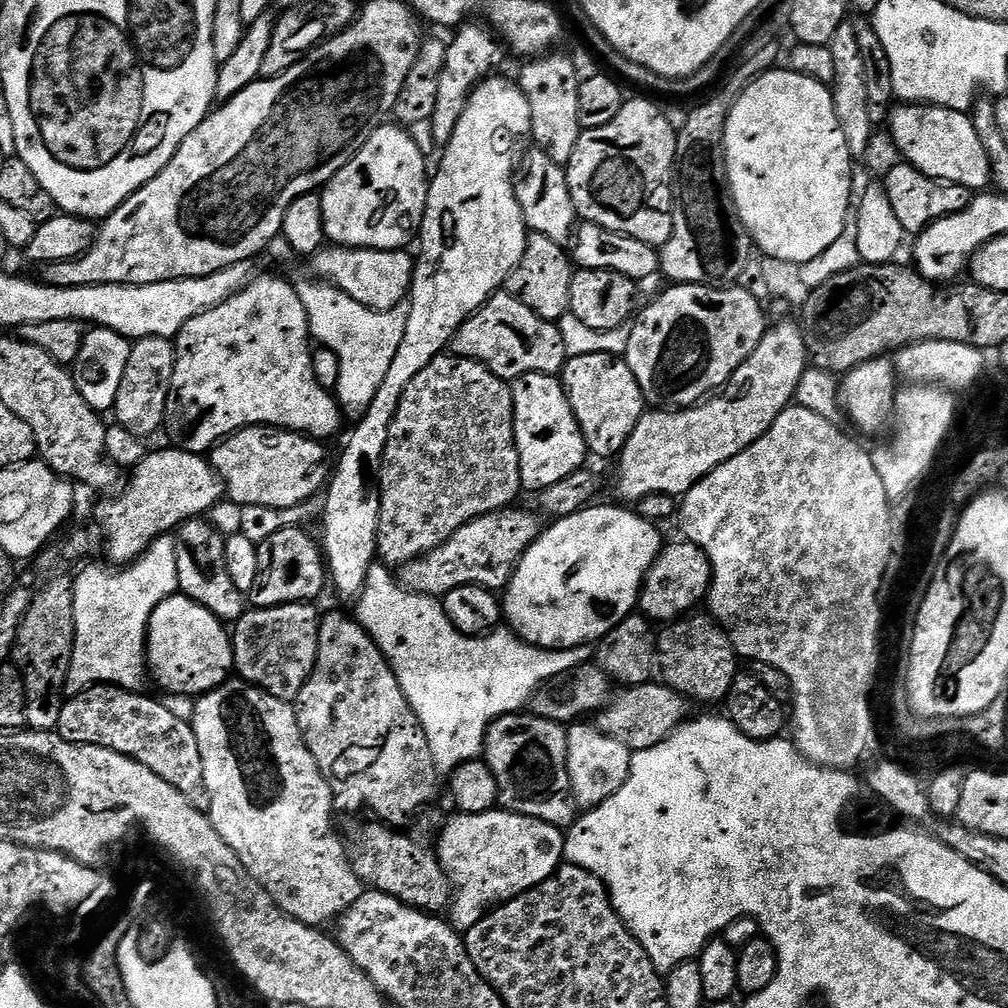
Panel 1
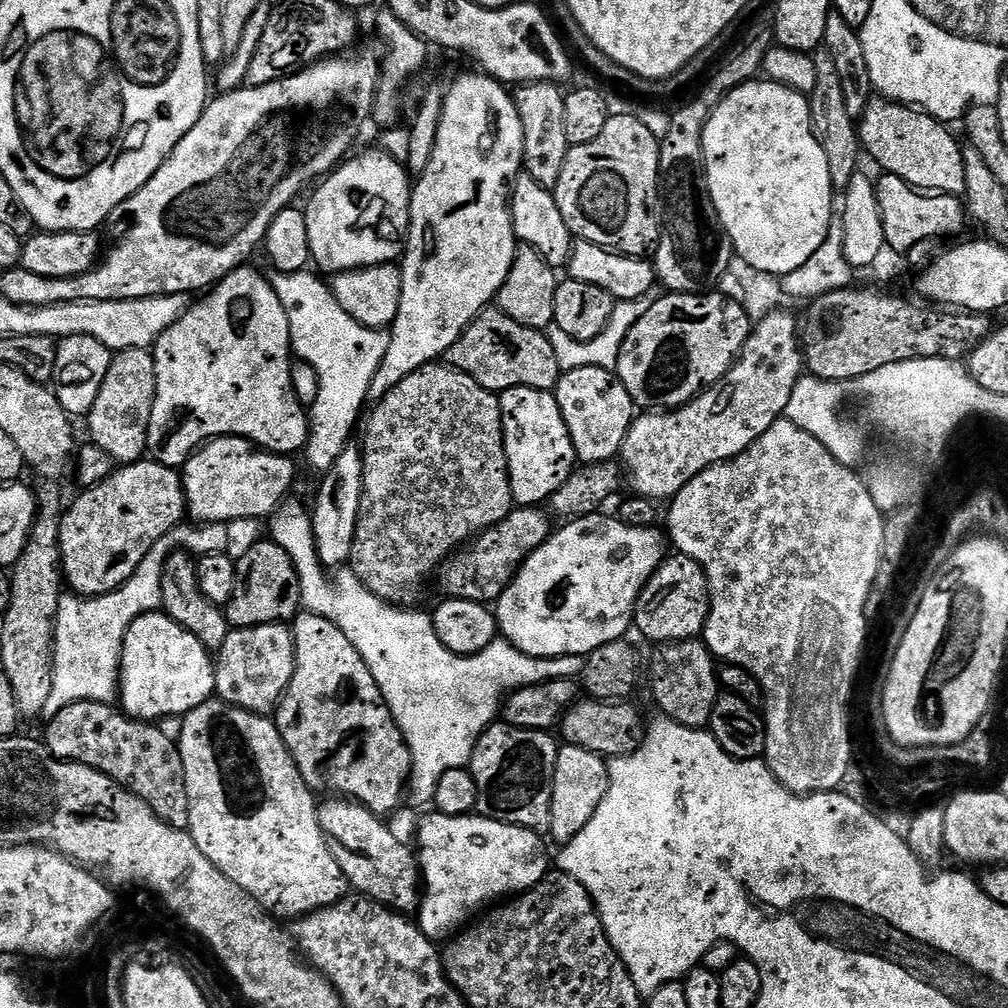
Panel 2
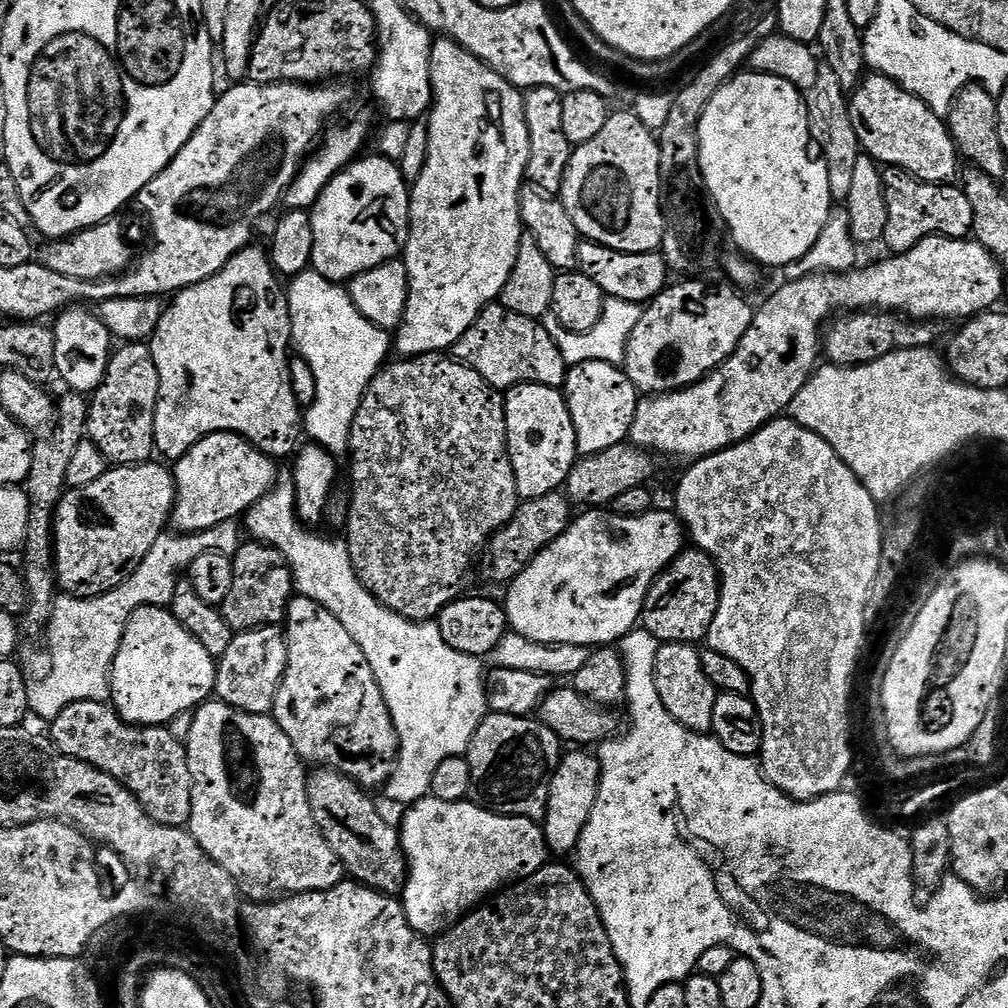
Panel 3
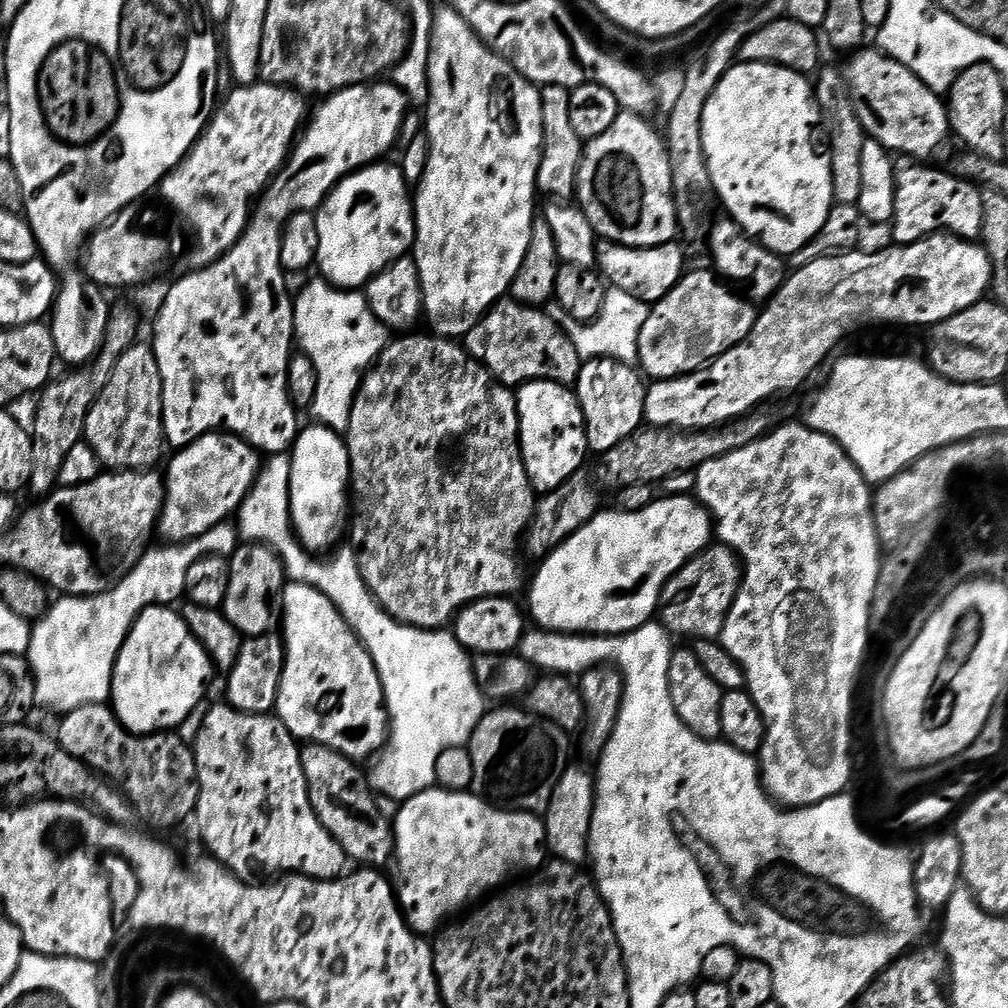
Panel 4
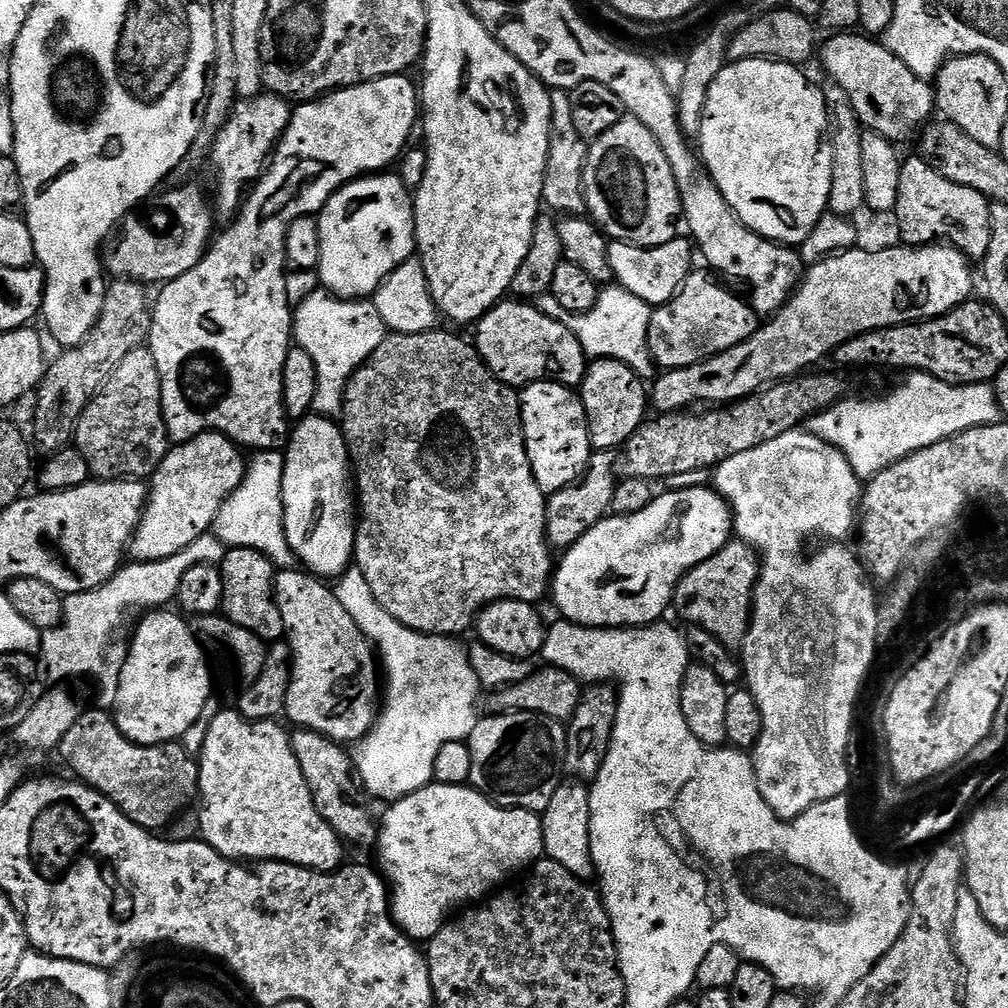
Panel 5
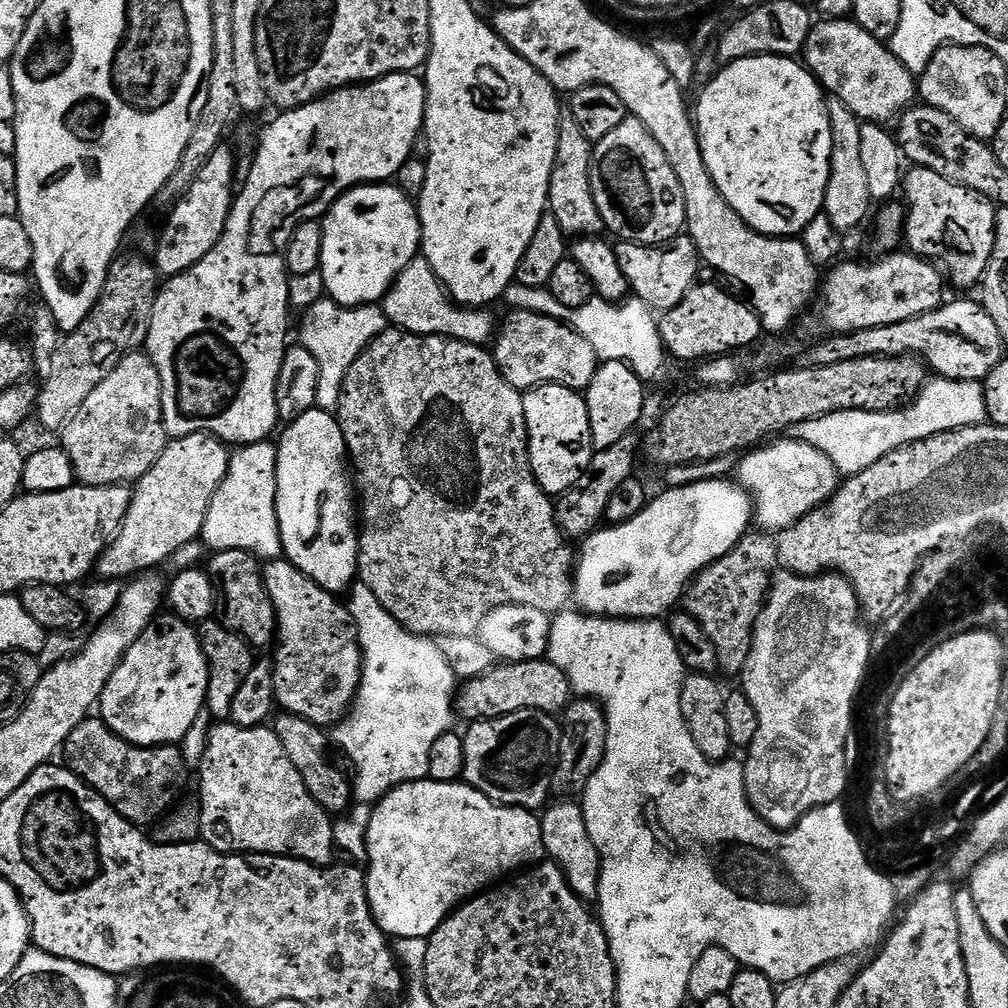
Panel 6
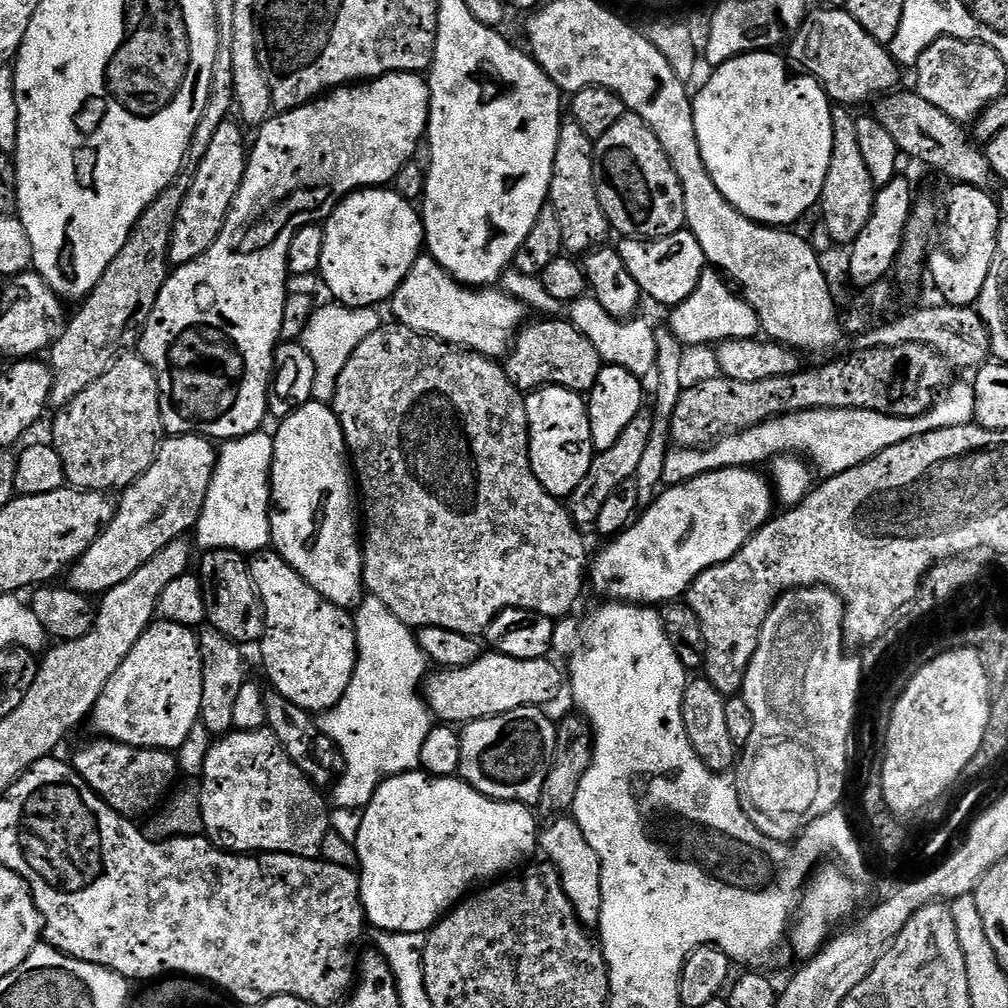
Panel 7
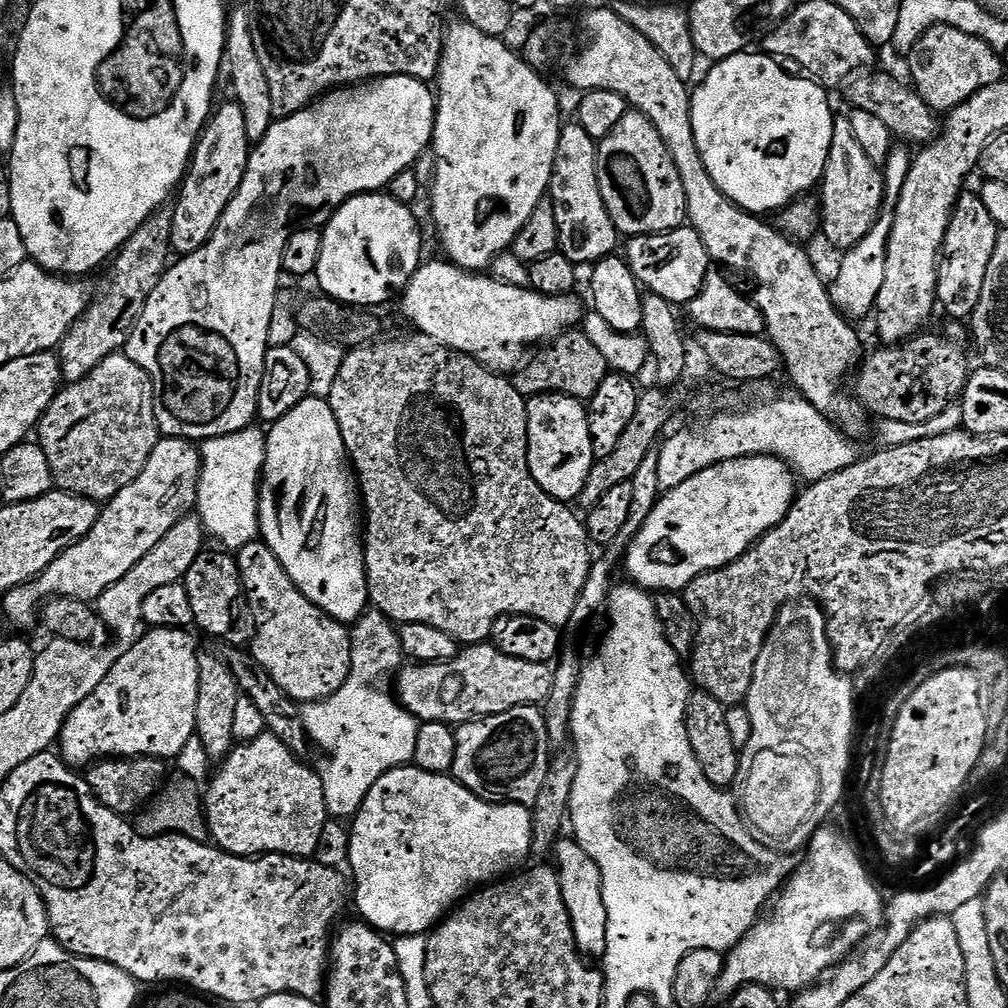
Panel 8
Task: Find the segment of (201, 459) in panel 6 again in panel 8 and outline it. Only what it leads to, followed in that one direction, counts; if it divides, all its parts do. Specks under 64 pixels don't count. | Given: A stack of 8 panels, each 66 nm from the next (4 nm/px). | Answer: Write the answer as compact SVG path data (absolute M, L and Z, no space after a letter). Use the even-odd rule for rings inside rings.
M162 438L150 454L150 462L130 486L126 486L114 499L101 507L98 522L74 546L67 548L46 570L28 584L18 586L2 598L4 612L12 624L28 628L37 623L42 605L53 596L75 600L99 601L100 595L114 582L126 578L170 530L183 520L189 510L196 508L199 489L201 449L193 441Z

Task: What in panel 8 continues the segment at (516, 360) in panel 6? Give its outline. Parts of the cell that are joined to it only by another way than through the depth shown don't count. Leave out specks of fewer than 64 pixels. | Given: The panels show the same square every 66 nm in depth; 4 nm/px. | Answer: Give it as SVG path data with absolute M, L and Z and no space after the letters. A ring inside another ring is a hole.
M583 330L566 331L537 352L540 353L532 361L529 359L511 377L518 394L522 394L525 398L559 394L573 396L576 400L587 402L594 394L598 394L598 386L602 386L604 379L610 375L606 358Z

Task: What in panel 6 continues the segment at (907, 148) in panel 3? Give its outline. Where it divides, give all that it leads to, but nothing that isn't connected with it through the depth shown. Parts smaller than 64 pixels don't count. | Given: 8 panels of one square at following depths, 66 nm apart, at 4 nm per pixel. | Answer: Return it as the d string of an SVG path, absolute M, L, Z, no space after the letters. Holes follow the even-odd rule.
M824 18L813 23L804 43L802 60L825 93L846 102L861 122L887 125L887 120L895 121L904 109L913 107L918 96L917 77L898 62L885 41L866 34L852 18Z

